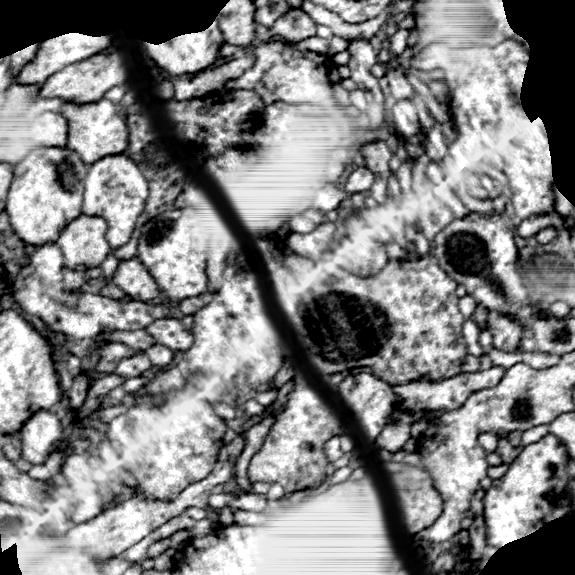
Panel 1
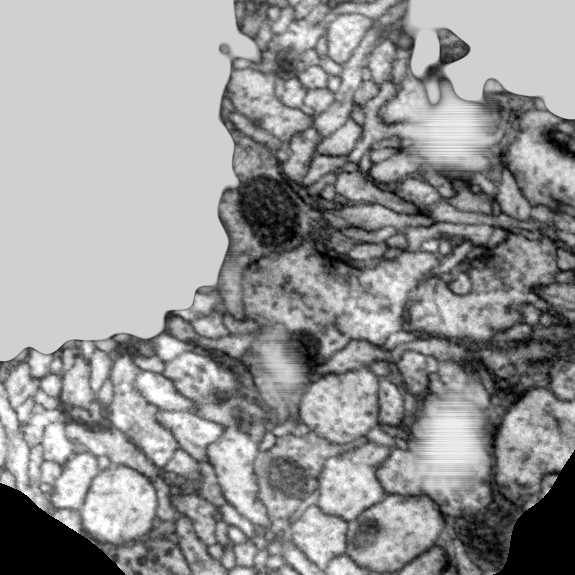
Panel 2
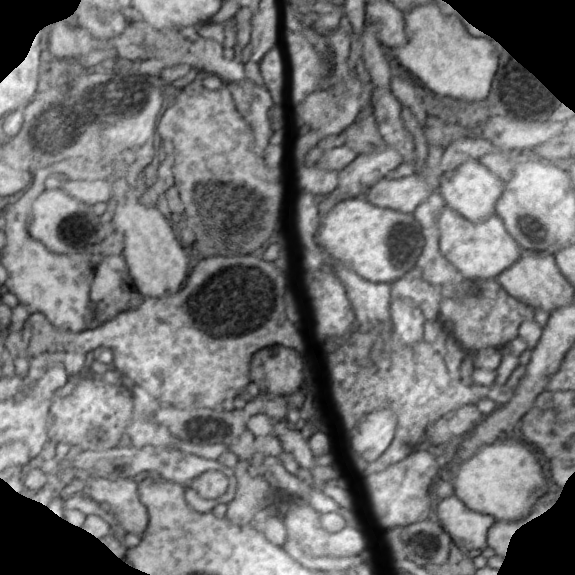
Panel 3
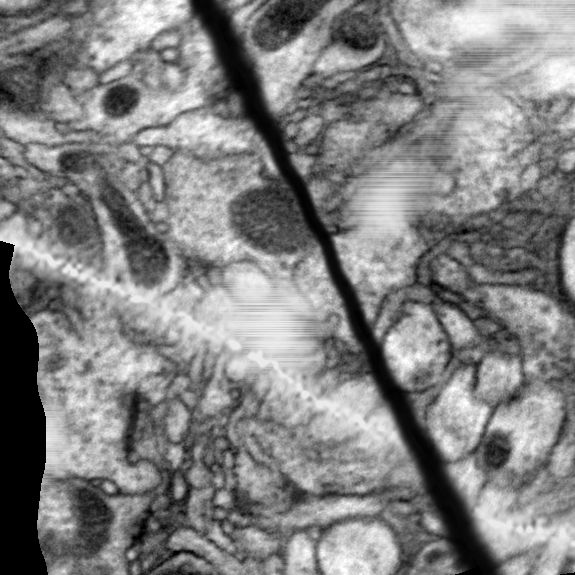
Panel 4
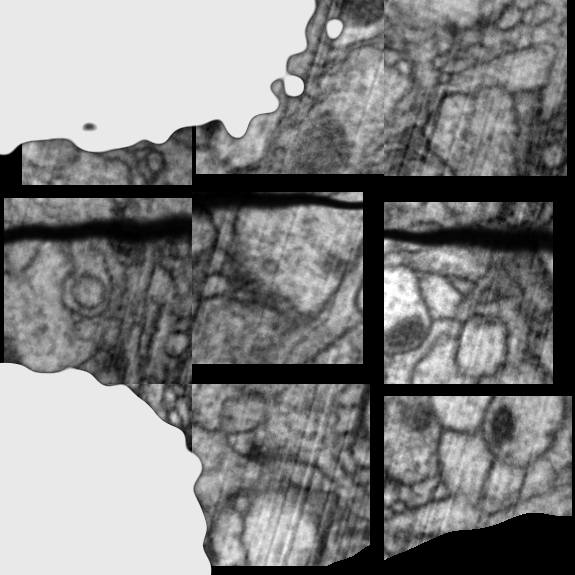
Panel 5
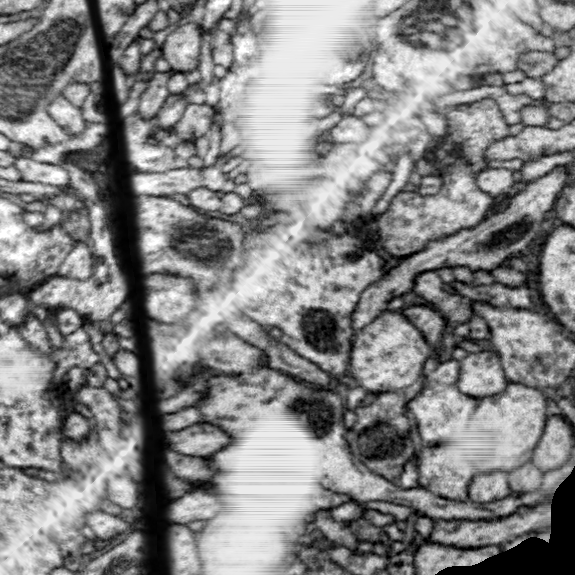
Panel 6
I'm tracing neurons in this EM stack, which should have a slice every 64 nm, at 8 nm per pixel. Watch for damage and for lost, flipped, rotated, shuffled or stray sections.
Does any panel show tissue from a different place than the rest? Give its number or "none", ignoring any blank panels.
none

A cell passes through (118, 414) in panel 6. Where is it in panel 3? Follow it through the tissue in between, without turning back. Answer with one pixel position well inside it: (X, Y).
(332, 520)

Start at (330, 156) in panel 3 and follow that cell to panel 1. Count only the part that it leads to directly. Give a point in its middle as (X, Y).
(136, 339)

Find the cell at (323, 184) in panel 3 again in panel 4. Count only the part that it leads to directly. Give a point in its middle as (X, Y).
(448, 274)

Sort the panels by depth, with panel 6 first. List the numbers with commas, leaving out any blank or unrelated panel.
6, 2, 4, 1, 5, 3

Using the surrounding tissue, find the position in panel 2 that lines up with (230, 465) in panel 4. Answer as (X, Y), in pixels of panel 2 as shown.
(71, 362)

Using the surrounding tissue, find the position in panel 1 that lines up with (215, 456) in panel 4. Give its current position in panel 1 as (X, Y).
(357, 96)

